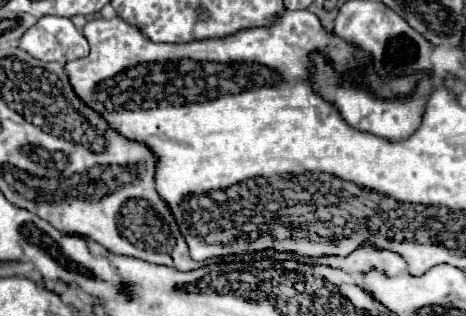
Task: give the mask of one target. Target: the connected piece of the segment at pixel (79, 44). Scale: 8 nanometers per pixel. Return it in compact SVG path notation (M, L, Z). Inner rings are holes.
M43 16L19 40L21 48L43 62L71 62L89 54L89 42L71 18Z

